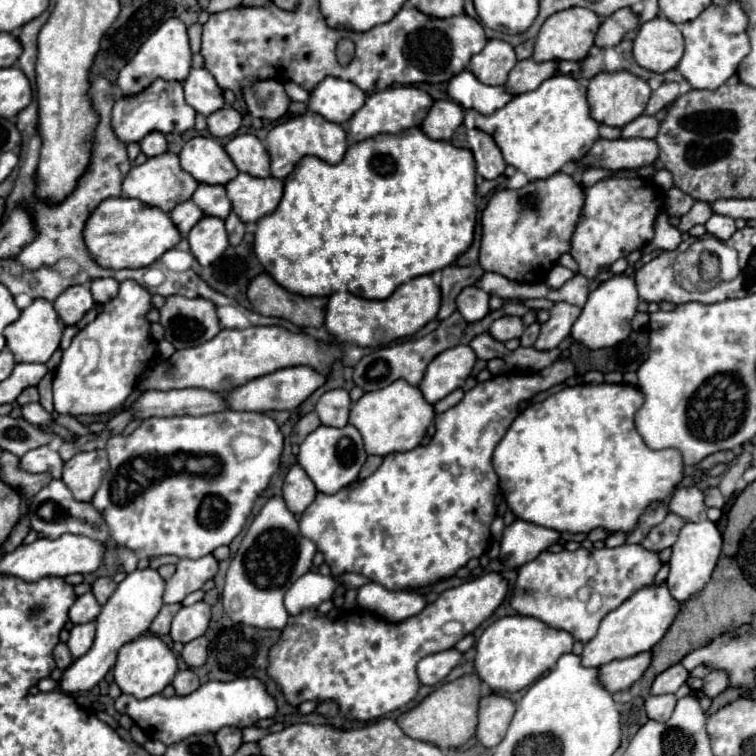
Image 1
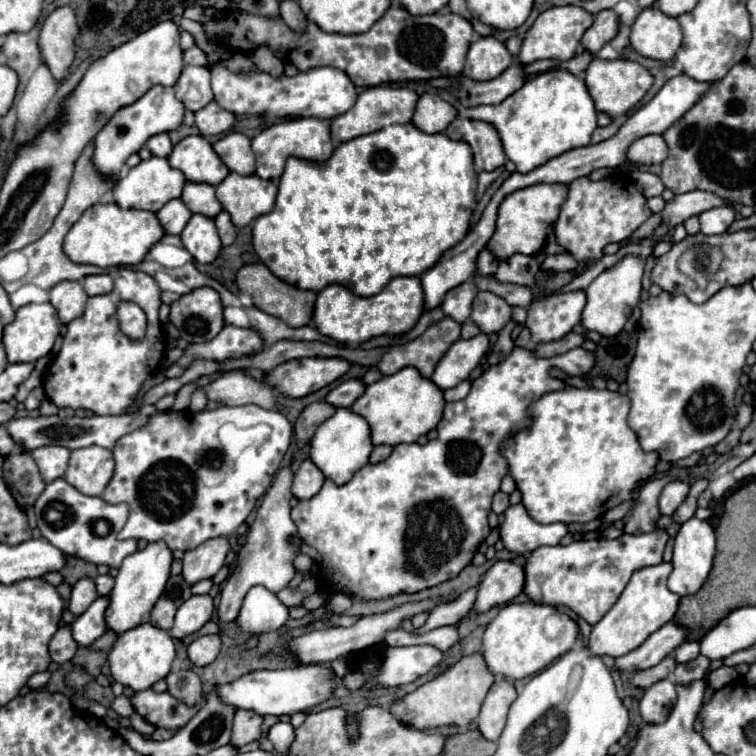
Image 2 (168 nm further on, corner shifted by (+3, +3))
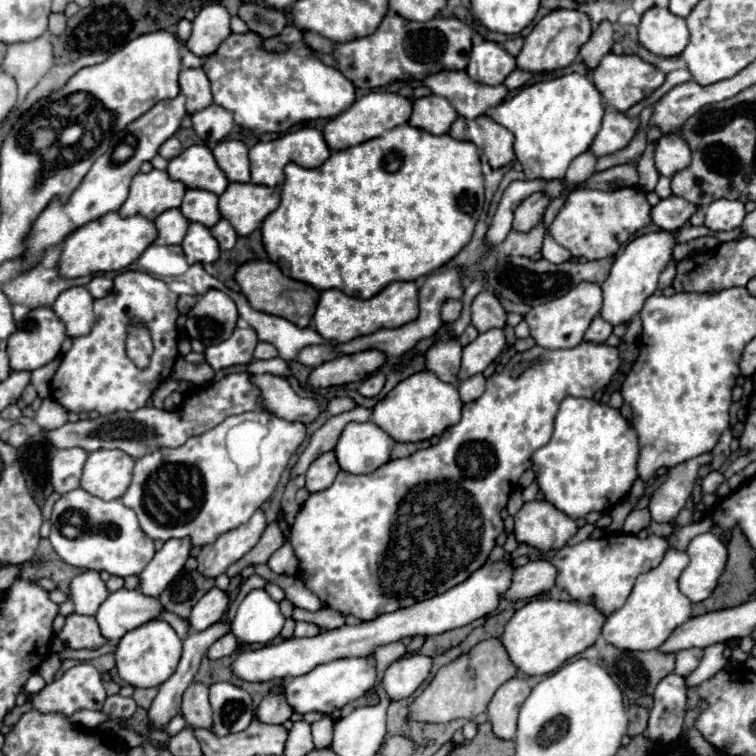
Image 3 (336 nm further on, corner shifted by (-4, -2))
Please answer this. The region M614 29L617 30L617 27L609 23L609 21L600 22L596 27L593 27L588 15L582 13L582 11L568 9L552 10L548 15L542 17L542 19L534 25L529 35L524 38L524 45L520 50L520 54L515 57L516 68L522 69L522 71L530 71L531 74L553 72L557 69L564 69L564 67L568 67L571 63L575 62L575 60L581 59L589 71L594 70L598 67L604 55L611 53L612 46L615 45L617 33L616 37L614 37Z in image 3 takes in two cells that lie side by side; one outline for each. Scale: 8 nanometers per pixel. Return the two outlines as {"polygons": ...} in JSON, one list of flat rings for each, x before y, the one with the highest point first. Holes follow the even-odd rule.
{"polygons":[[[556,9,542,17,529,35,524,38,524,45,516,59,516,68,530,71,531,74,553,72,568,67,579,59,580,47,590,40,594,30,588,15,582,11]],[[609,21,600,22,594,27,590,40,580,47,579,59,583,60,589,71,596,69,604,55,611,53,617,39,614,29,617,30,617,27]]]}

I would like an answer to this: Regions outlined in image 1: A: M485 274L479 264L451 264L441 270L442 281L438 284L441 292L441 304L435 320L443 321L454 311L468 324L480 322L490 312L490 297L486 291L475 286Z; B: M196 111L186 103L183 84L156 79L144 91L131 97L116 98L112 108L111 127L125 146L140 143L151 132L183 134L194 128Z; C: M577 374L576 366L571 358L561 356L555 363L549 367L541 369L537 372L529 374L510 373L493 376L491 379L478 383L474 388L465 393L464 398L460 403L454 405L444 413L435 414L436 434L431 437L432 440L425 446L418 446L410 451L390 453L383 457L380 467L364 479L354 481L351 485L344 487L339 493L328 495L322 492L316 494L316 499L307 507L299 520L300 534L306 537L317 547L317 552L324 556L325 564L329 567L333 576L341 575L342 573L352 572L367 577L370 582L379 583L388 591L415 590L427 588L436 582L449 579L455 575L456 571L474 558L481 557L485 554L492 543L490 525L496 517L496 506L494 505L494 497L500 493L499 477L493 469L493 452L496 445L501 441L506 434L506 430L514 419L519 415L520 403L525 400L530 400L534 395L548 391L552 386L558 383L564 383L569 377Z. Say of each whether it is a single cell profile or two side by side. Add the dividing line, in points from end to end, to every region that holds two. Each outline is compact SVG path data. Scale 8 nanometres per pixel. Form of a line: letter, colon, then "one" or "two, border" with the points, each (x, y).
A: two, border (474, 286), (466, 286), (455, 297), (454, 302), (457, 310)
B: one
C: one

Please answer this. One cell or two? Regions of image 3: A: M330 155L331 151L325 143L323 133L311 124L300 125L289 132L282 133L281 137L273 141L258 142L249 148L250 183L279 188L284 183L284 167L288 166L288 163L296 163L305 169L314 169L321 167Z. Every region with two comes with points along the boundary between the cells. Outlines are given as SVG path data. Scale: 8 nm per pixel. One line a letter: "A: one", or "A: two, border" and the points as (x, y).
A: one

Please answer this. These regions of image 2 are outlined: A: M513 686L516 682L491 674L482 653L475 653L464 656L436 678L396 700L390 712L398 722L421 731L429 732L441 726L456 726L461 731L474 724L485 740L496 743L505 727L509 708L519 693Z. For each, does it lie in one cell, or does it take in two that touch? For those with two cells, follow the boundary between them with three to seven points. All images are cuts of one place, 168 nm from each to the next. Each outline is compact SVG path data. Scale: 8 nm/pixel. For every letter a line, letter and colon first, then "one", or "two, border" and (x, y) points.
A: two, border (496, 677), (484, 695), (474, 724)

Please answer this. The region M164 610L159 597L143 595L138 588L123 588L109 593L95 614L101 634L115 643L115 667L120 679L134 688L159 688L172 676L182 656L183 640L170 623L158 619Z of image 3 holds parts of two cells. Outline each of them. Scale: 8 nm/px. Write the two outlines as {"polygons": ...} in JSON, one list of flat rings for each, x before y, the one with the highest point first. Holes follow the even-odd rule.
{"polygons":[[[123,588,108,594,95,619,101,634,109,642,116,643,128,631,157,619,164,610,159,597,143,595,138,588]],[[157,618,128,631,115,646,115,667,120,679,134,688,159,688,176,670,182,656,183,640,170,623]]]}

